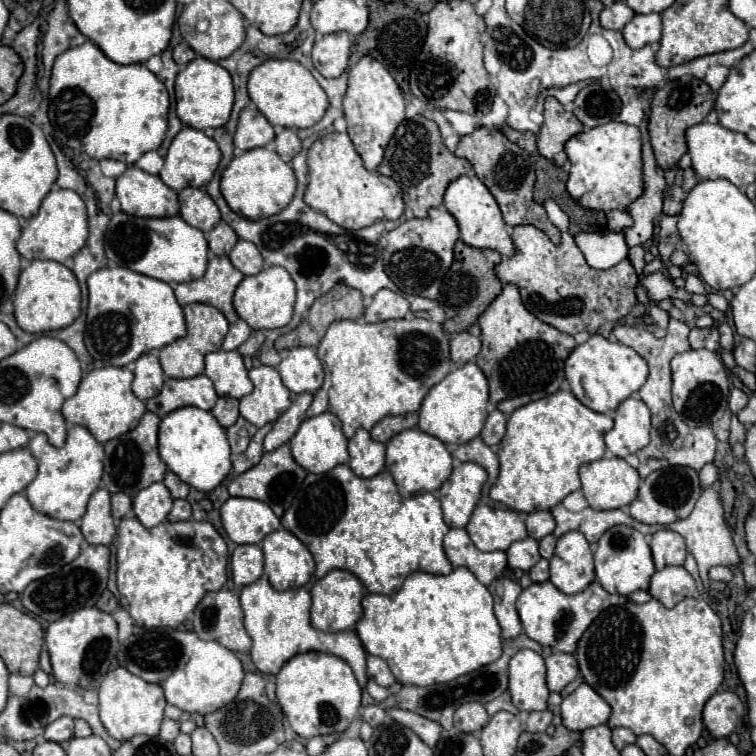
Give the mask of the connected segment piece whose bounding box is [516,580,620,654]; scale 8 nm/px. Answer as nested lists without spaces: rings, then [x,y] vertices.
[[[596,580],[588,584],[582,592],[572,596],[560,592],[552,582],[542,582],[542,584],[530,584],[528,588],[522,590],[522,594],[516,600],[516,610],[528,638],[540,642],[542,646],[550,646],[552,650],[574,654],[578,640],[582,638],[584,630],[592,624],[592,620],[602,610],[616,606],[618,600],[620,600],[618,594],[608,594]]]

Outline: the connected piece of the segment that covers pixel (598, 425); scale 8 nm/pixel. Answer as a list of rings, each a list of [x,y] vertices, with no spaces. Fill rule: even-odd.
[[[564,390],[514,410],[500,442],[500,474],[490,488],[490,498],[526,514],[554,508],[570,492],[580,488],[580,464],[600,460],[602,456],[616,457],[608,452],[602,438],[610,428],[612,418],[608,414],[586,408],[572,392]]]

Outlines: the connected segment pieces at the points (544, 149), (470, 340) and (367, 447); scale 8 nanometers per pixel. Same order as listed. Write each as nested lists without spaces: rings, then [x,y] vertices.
[[[548,96],[544,102],[544,124],[538,134],[540,154],[546,160],[562,166],[566,162],[564,152],[566,140],[582,130],[584,130],[582,122],[572,112],[564,110],[564,106],[556,98]]]
[[[468,332],[454,334],[450,338],[450,358],[456,366],[464,366],[466,362],[474,360],[480,352],[480,340]]]
[[[356,430],[354,438],[348,440],[350,462],[348,466],[356,476],[372,478],[384,468],[384,444],[370,438],[366,430]]]

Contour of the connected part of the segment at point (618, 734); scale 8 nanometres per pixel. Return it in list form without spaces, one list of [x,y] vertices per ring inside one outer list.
[[[614,728],[612,730],[612,742],[614,742],[614,746],[618,750],[622,750],[626,744],[634,744],[636,742],[636,736],[628,728]]]

